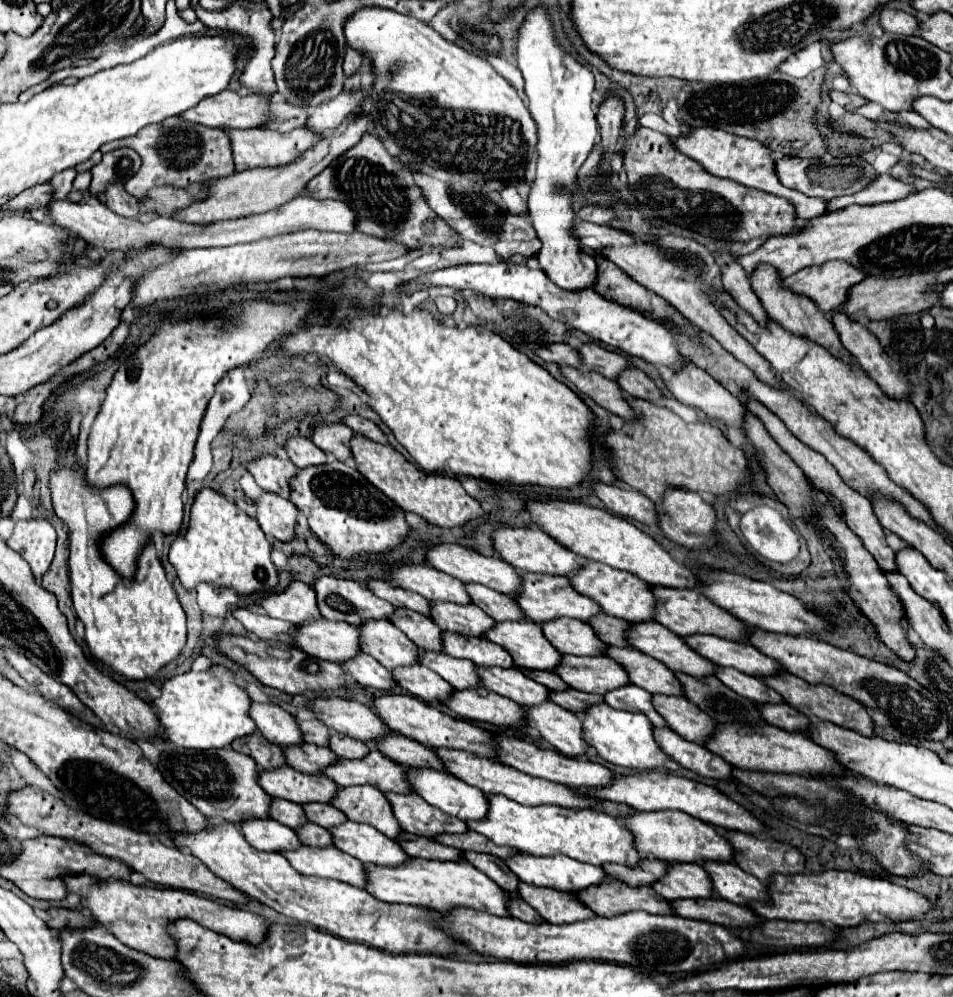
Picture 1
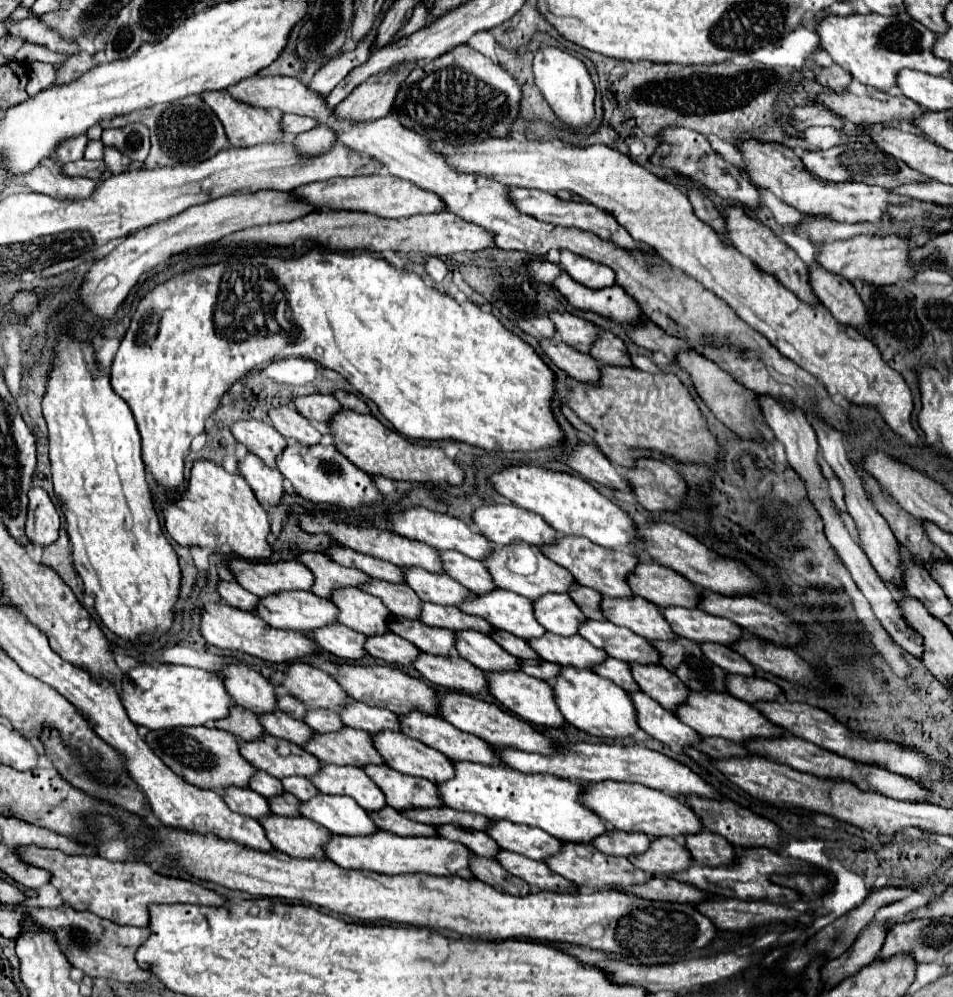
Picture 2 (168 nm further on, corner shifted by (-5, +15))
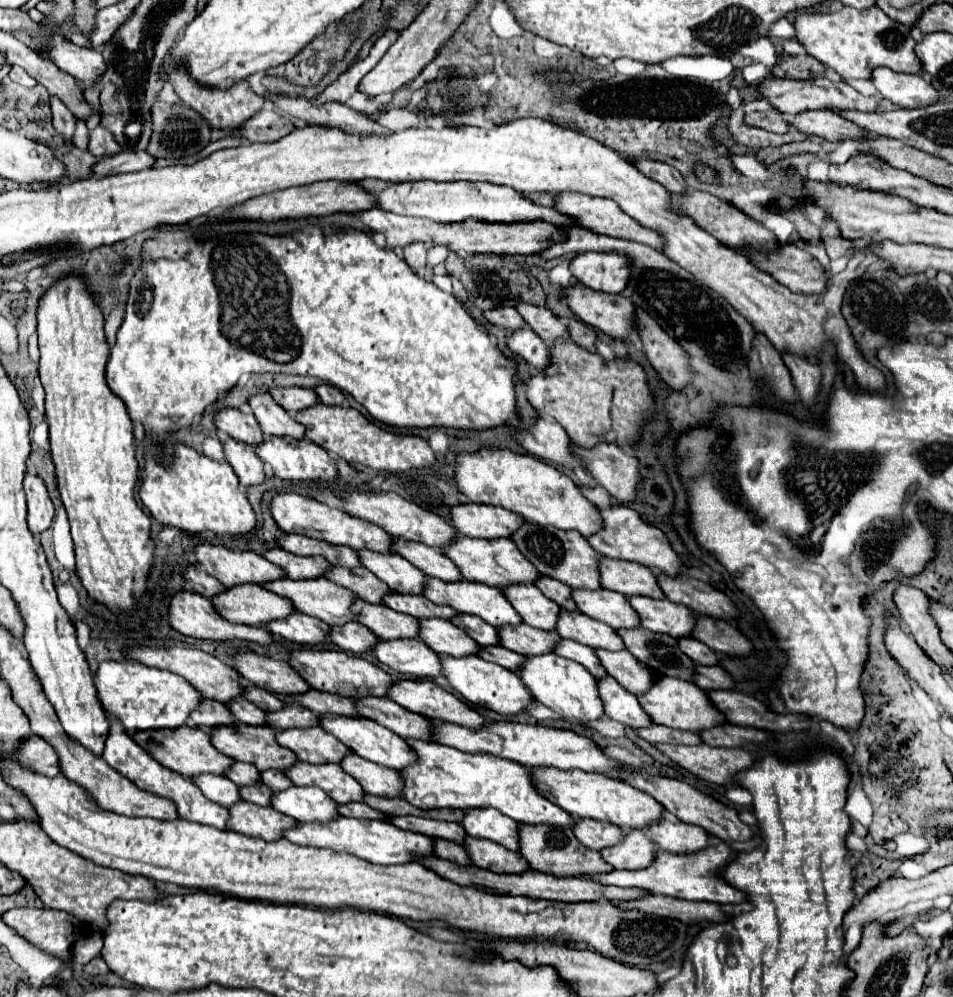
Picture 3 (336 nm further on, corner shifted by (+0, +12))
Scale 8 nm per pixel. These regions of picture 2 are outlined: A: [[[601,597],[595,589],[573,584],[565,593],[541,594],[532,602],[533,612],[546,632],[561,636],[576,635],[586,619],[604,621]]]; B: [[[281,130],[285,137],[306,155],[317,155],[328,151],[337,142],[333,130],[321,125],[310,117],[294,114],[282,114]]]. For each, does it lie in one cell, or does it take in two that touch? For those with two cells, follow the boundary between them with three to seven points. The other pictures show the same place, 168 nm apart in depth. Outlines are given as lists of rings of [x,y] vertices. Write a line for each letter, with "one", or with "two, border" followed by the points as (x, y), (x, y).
A: two, border (566, 592), (576, 605), (587, 618)
B: two, border (318, 126), (304, 132), (290, 137)

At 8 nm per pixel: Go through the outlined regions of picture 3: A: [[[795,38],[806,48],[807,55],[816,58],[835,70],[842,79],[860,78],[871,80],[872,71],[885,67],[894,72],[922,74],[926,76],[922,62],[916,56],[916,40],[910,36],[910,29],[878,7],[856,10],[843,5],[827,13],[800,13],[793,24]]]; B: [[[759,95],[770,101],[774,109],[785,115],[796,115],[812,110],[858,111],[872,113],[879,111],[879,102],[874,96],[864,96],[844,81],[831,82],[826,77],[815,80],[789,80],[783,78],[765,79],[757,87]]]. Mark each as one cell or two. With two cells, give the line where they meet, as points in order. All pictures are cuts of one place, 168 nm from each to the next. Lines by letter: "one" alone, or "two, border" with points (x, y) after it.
A: one
B: one

